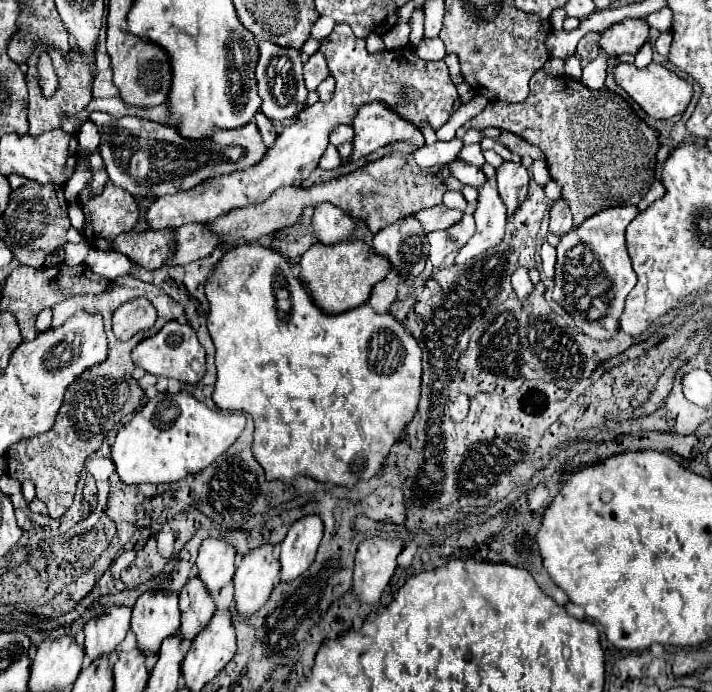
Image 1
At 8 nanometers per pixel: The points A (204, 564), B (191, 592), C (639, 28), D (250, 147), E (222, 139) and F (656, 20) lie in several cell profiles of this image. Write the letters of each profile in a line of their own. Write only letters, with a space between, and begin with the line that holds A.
A
B
C
D E
F

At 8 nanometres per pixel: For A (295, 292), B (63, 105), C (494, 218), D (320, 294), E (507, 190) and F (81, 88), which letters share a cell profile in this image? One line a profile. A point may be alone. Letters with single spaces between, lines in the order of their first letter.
A
B F
C
D
E

